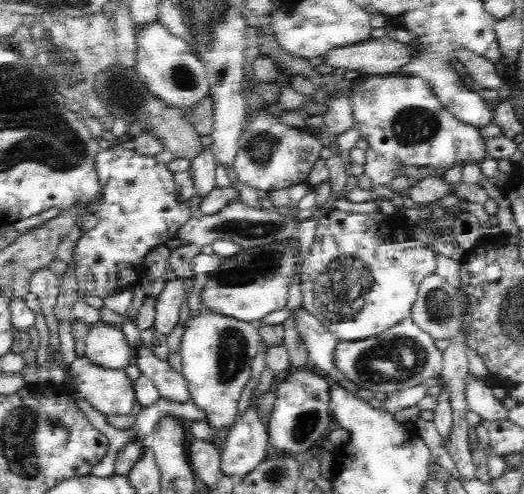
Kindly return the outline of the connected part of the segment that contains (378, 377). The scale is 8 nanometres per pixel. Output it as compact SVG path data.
M409 316L377 337L358 342L339 340L333 352L333 367L337 374L341 374L342 378L347 377L359 388L375 394L395 394L438 377L442 373L442 356L443 352L436 347L435 341Z

